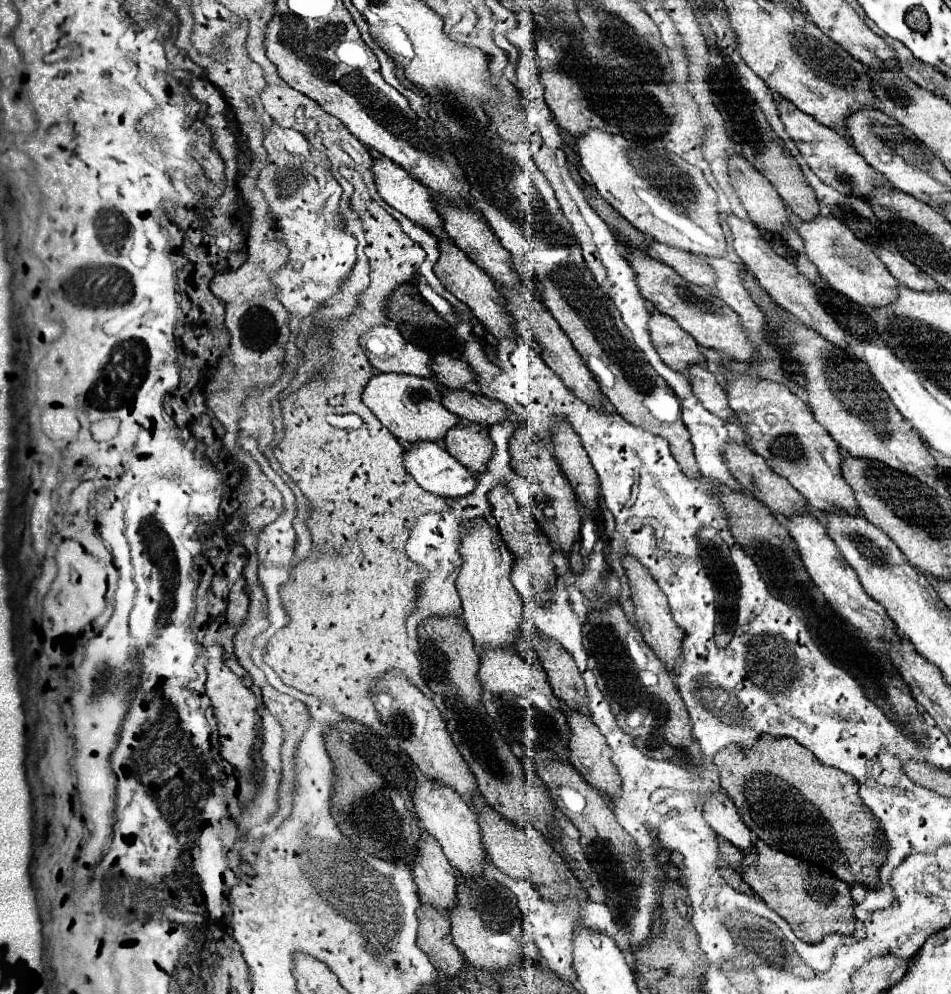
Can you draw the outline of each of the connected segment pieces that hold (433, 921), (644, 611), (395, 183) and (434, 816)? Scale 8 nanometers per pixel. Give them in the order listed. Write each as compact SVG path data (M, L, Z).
M425 899L417 909L419 917L419 933L417 945L427 953L435 969L445 975L453 977L465 967L465 959L459 949L451 941L451 923L445 913L439 913L429 905Z
M625 555L621 559L625 575L627 575L627 583L629 583L629 591L631 591L631 601L633 601L633 615L635 615L635 623L639 627L639 631L643 633L645 643L655 651L655 655L665 663L667 669L675 669L681 663L681 641L683 641L683 631L677 629L673 615L669 611L669 603L667 597L661 593L657 581L649 575L649 571L637 561L637 557L633 555Z
M373 153L373 165L371 171L375 175L375 185L377 191L381 195L383 201L387 201L391 207L395 207L397 211L401 211L403 215L407 215L413 223L425 227L427 231L441 231L443 229L443 221L441 215L437 213L435 205L433 205L433 197L429 193L429 189L425 189L421 185L421 181L417 181L415 177L411 177L405 169L401 169L399 165L393 165L393 161L389 161L387 157L377 157L377 153Z
M423 777L423 781L417 781L417 789L413 791L413 809L417 811L421 827L425 831L429 831L441 843L443 853L447 855L451 865L455 865L467 877L481 875L481 871L485 871L487 853L483 851L483 845L481 845L481 833L479 833L479 825L477 825L477 815L455 793L453 787Z

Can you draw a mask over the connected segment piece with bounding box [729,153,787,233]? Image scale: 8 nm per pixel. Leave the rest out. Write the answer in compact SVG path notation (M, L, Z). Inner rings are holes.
M731 153L729 177L745 211L749 213L749 219L761 229L783 233L787 217L781 197L741 153Z

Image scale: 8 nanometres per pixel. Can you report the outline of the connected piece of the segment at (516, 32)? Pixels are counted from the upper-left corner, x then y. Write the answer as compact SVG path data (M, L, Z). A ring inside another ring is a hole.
M527 11L517 13L517 19L519 25L515 29L509 29L505 37L509 39L509 43L513 43L519 49L521 59L517 63L517 77L521 77L527 75L535 65L535 37L531 33L535 31L537 25L533 21L533 15Z

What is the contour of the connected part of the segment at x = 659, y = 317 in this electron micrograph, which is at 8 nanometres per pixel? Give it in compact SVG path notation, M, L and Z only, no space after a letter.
M651 313L649 333L659 357L665 361L665 365L669 365L675 371L685 373L689 365L695 365L703 359L697 341L663 313Z

